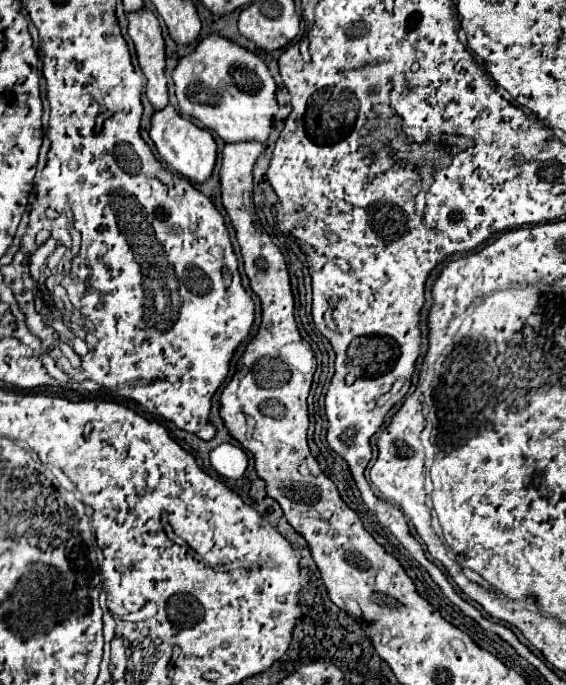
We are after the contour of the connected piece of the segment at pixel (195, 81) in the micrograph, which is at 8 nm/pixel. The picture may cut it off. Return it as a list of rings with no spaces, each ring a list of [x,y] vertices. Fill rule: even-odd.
[[[221,35],[201,37],[195,49],[177,61],[173,81],[181,113],[215,131],[225,143],[251,139],[265,143],[269,139],[273,115],[279,109],[275,101],[277,85],[263,59],[249,49]]]

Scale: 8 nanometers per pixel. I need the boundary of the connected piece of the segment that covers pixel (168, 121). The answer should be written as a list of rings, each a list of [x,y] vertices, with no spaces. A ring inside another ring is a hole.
[[[171,103],[153,113],[149,137],[155,143],[159,157],[167,165],[171,165],[177,173],[187,177],[189,181],[203,183],[211,177],[211,171],[215,167],[215,159],[217,159],[217,145],[215,145],[213,135],[207,129],[201,129],[195,123],[191,123],[189,119],[185,119],[183,115],[179,115]]]

